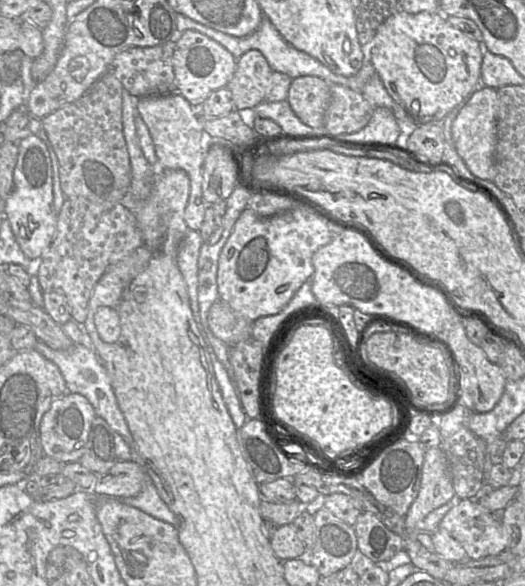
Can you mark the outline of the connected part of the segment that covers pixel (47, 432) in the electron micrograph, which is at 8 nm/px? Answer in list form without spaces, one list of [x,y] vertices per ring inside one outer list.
[[[67,392],[52,402],[40,423],[40,442],[44,455],[55,459],[61,464],[78,462],[85,453],[90,426],[96,417],[93,406],[82,395]]]

